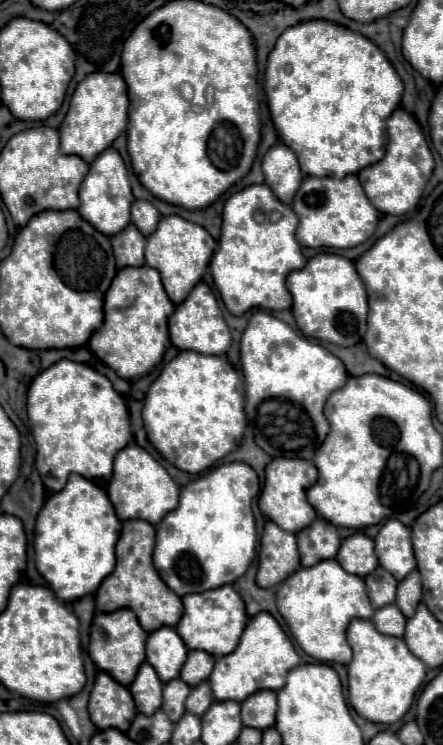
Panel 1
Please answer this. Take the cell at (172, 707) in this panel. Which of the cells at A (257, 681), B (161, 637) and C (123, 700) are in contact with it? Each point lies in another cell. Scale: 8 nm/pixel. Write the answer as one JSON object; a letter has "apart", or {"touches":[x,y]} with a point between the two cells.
{"A":"apart","B":{"touches":[171,680]},"C":"apart"}

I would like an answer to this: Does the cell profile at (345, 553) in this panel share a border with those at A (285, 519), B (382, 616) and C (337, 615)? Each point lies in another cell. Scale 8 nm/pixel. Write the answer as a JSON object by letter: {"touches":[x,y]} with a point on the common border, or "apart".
{"A":"apart","B":"apart","C":{"touches":[346,570]}}

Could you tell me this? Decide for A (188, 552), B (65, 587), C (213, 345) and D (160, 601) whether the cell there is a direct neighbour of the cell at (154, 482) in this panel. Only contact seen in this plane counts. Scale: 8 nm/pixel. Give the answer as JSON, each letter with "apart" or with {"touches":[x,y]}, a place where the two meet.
{"A":{"touches":[173,509]},"B":{"touches":[112,504]},"C":"apart","D":{"touches":[140,518]}}

